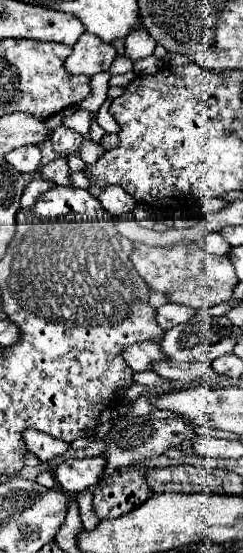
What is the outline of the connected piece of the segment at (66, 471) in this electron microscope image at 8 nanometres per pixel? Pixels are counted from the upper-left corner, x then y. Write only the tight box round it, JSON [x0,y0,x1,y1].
[54,457,106,493]

